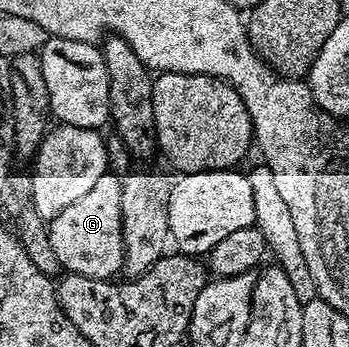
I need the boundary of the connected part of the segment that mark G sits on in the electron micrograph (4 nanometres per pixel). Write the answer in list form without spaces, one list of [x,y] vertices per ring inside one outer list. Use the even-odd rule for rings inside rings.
[[[112,172],[98,176],[94,188],[85,192],[74,204],[62,208],[58,216],[54,216],[47,223],[50,245],[54,255],[60,261],[61,267],[69,274],[81,274],[87,278],[97,280],[115,279],[115,274],[121,273],[124,265],[124,237],[122,236],[122,192],[120,191],[121,179],[115,178]]]

